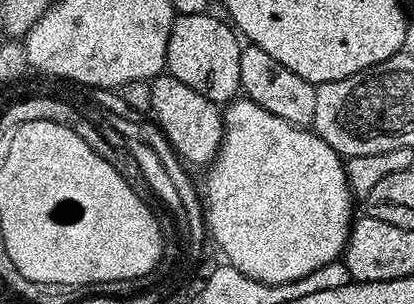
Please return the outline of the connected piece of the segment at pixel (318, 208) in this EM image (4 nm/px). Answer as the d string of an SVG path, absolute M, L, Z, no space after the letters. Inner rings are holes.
M236 98L226 105L223 112L223 145L219 148L219 155L215 157L210 165L211 173L207 176L207 200L205 199L205 220L209 225L209 232L215 235L221 251L227 255L226 263L230 267L241 270L249 278L266 284L291 284L294 280L303 280L314 271L321 270L323 266L342 257L347 240L351 237L353 215L351 216L351 200L353 193L351 183L347 180L347 169L344 157L333 151L320 136L314 131L298 124L285 122L285 118L277 118L277 114L271 114L248 98Z

